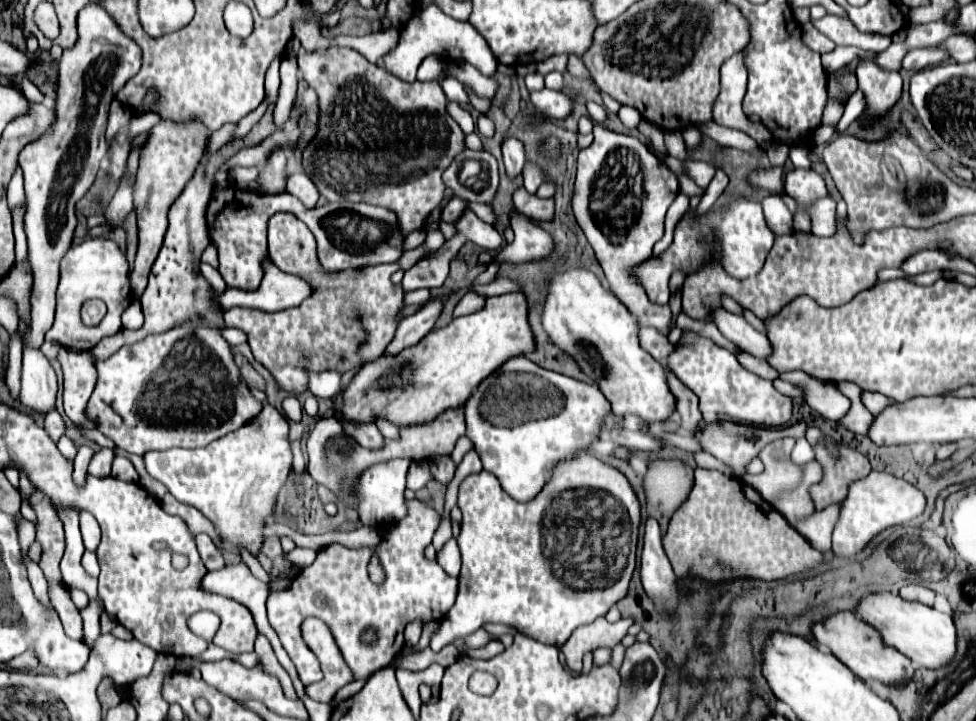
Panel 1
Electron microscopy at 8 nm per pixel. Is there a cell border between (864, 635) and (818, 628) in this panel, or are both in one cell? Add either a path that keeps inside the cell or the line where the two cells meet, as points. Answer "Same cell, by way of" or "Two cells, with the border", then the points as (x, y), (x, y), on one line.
Same cell, by way of (830, 638)

